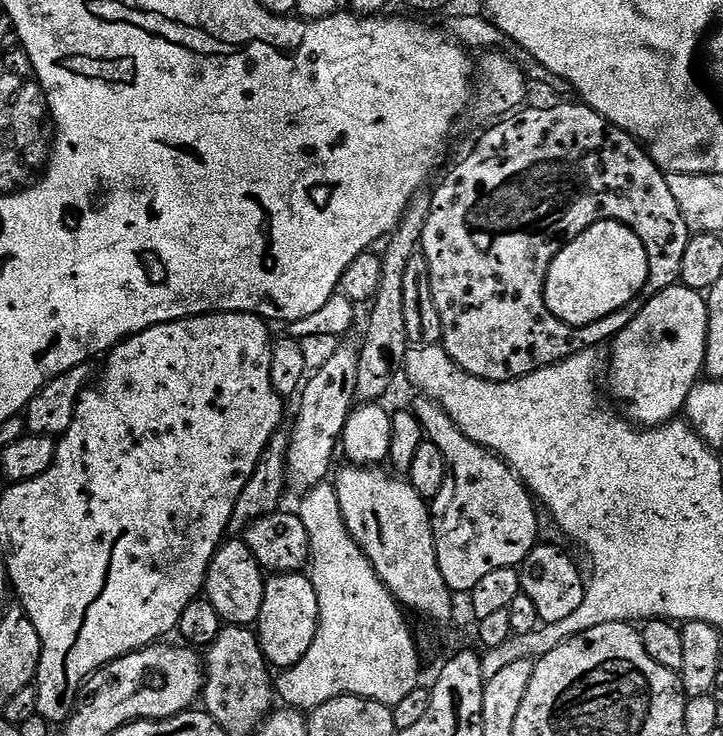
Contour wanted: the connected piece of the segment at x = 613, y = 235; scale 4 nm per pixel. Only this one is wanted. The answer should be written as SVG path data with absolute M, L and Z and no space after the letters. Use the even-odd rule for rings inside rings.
M617 220L598 222L594 226L590 226L590 230L586 230L574 246L563 248L562 254L556 255L552 277L553 279L548 280L548 304L550 304L550 308L567 324L572 324L574 320L577 329L588 328L591 324L596 324L599 320L604 320L607 316L622 311L639 292L643 293L647 289L648 255L646 254L644 239L632 228L618 223ZM562 276L568 276L564 280L565 285L559 284L559 279L556 279L562 278Z

